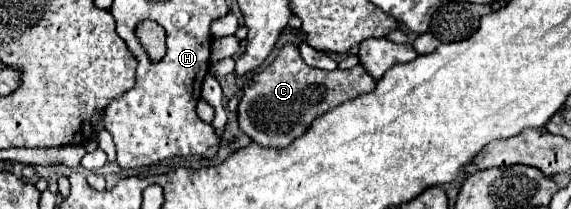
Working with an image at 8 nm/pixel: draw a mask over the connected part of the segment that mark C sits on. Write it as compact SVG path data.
M284 44L274 58L274 62L262 72L254 74L252 80L244 86L244 96L238 104L238 122L240 130L250 136L260 146L284 148L294 138L302 136L314 118L340 106L346 100L352 100L360 94L368 94L376 88L376 80L362 68L362 64L350 70L320 70L308 66L298 46Z

